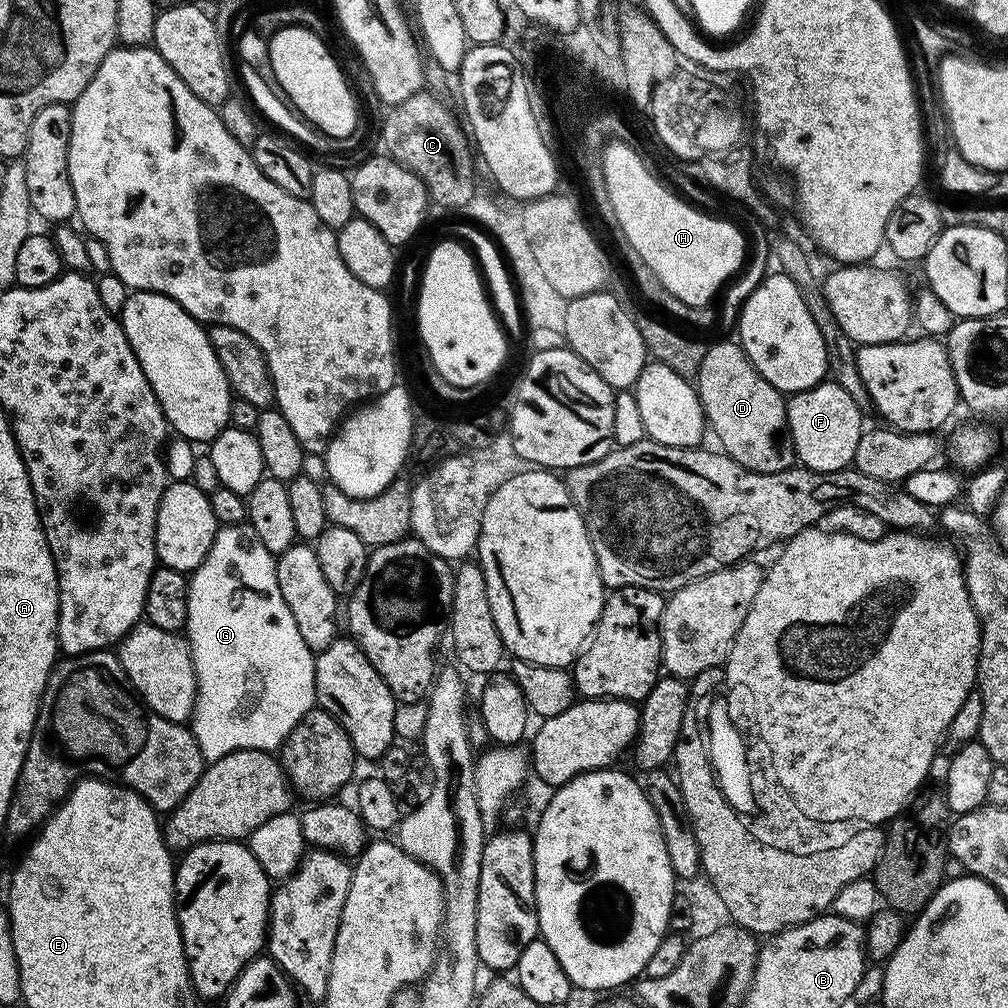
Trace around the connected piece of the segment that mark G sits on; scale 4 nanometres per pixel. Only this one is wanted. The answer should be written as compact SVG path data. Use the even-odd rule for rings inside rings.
M226 524L216 529L216 537L210 546L210 554L191 573L188 582L188 623L186 625L186 639L192 651L192 661L196 671L196 708L192 712L190 727L196 736L198 746L202 750L205 761L211 762L230 754L234 750L262 750L275 753L284 739L298 726L298 722L316 704L316 683L314 682L314 670L316 669L316 657L306 642L302 642L302 634L298 631L290 610L286 606L286 598L282 598L282 590L278 590L278 574L276 573L276 556L262 542L258 542L258 534L254 534L251 524Z

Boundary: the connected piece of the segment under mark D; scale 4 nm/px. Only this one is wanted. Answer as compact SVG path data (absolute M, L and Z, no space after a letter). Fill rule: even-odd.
M735 339L709 343L704 350L702 366L694 378L696 393L700 396L700 405L704 411L707 427L716 435L719 447L725 456L738 462L746 470L774 474L797 463L796 452L792 448L792 439L788 437L788 405L785 393L780 392L748 361L748 355Z

